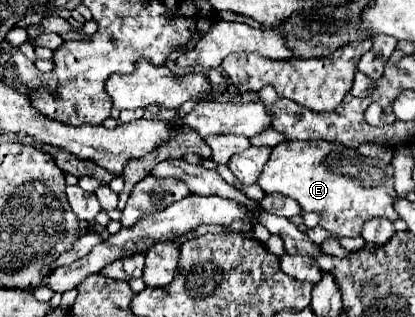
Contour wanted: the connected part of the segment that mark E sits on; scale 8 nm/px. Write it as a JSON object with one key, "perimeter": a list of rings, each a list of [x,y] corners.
{"perimeter":[[[298,140],[274,146],[256,184],[264,194],[280,192],[294,198],[304,212],[320,212],[320,226],[336,236],[360,236],[362,224],[376,216],[398,218],[392,204],[396,198],[392,166],[328,140]]]}

